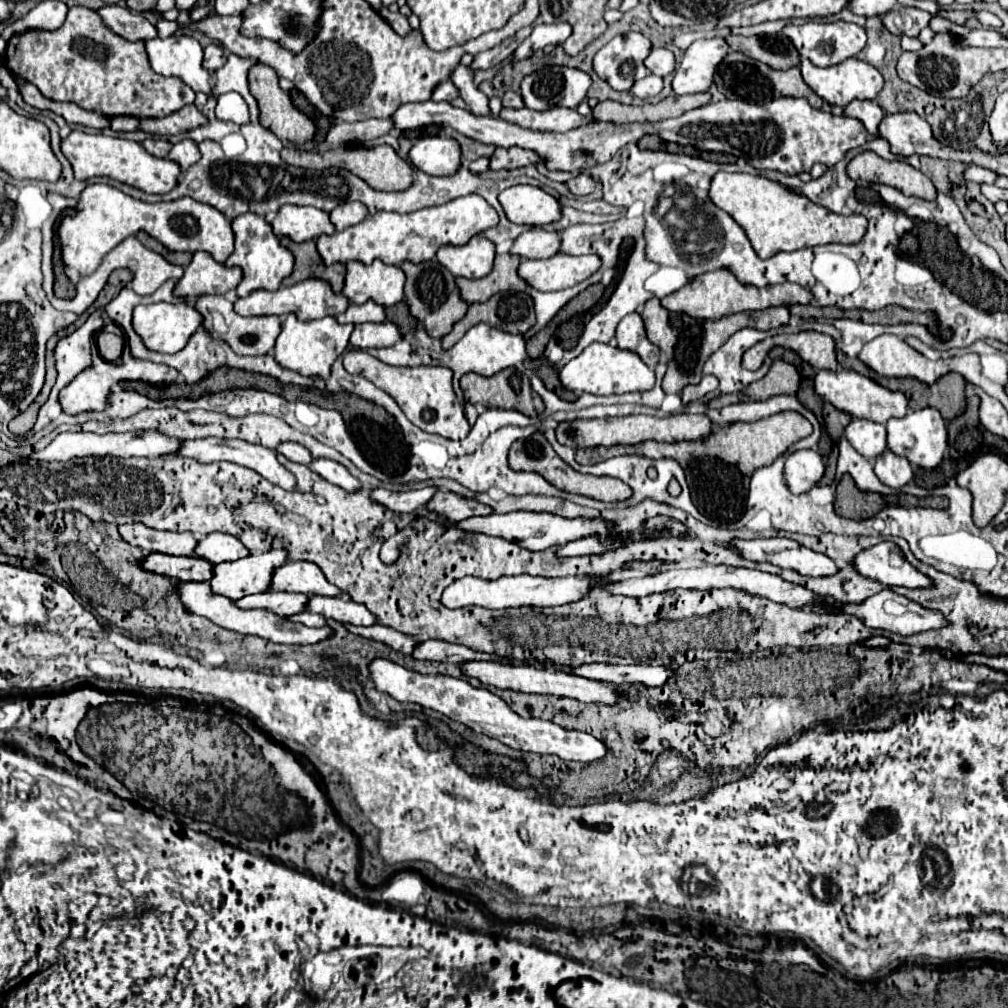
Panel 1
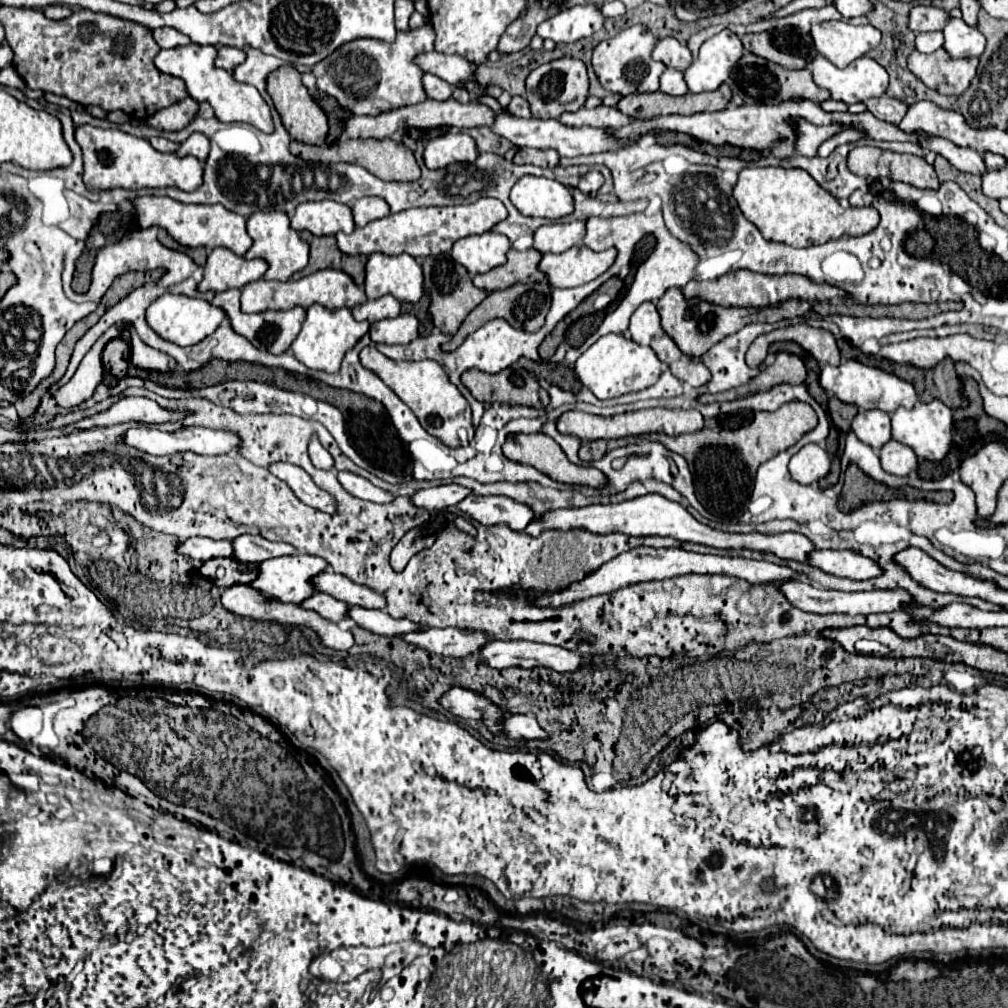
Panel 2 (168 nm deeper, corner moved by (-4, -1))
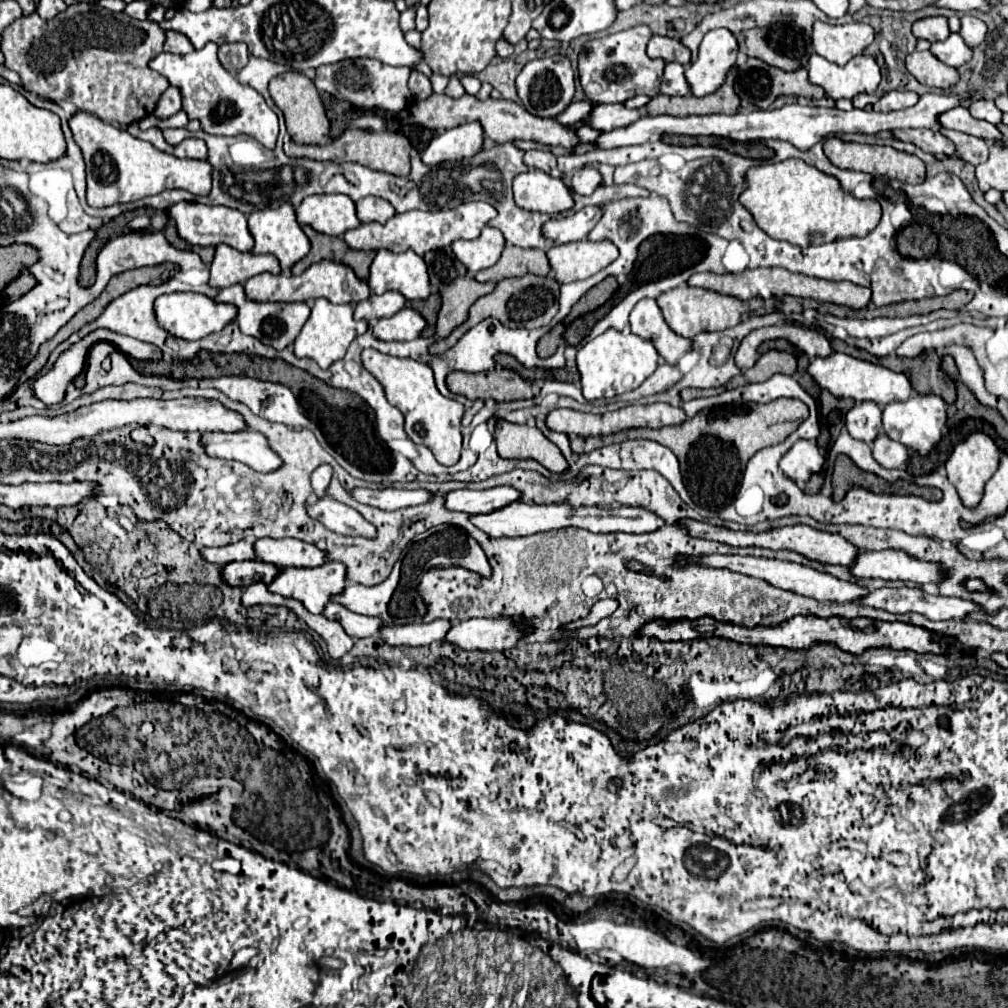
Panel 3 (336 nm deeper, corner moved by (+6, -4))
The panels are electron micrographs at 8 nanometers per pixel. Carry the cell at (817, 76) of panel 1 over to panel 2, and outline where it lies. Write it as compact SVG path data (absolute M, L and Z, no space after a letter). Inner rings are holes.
M817 56L809 68L817 86L827 88L833 100L843 100L847 104L883 96L889 82L887 70L867 56L853 60L845 68L837 68L827 58Z

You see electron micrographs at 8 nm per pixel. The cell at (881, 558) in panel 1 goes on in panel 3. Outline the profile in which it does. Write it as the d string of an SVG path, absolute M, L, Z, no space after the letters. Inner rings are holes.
M965 579L963 587L971 593L993 593L993 589L989 589L981 579Z

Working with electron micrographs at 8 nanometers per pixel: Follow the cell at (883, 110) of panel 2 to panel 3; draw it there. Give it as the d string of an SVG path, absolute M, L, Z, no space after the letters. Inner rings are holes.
M891 91L891 93L883 95L877 103L873 103L873 111L879 111L879 113L899 111L899 109L913 107L917 101L919 101L919 97L911 91Z

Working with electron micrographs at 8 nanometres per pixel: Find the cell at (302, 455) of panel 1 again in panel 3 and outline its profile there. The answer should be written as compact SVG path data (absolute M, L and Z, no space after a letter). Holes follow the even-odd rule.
M319 465L313 475L311 475L311 485L313 485L313 493L315 497L323 497L325 495L325 489L331 481L331 475L333 475L333 469L331 465Z

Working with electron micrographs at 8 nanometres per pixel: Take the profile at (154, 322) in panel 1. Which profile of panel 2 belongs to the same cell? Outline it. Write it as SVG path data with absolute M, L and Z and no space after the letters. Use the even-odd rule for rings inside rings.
M163 294L147 310L147 322L149 322L149 326L161 338L165 338L169 342L175 342L179 346L191 346L191 344L201 342L203 338L207 338L209 334L213 334L225 318L227 318L227 314L223 314L223 310L219 310L211 302L207 302L203 298L181 296L181 294Z

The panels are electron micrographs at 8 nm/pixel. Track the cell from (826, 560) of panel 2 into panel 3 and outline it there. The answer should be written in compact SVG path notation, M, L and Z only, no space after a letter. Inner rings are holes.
M863 551L855 563L849 565L853 577L877 577L889 581L913 581L919 585L937 583L941 567L937 563L925 563L909 557L903 551Z

